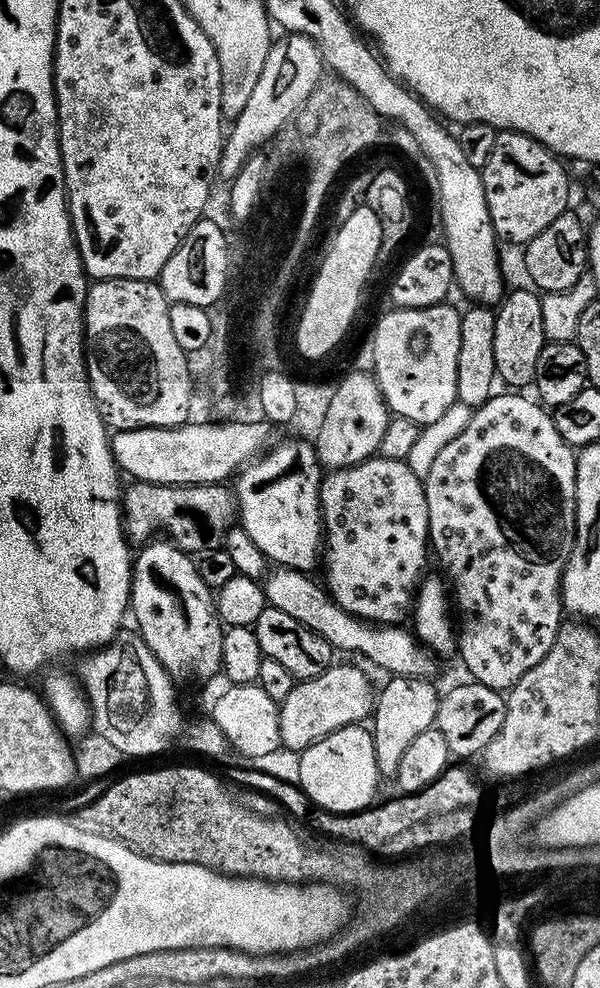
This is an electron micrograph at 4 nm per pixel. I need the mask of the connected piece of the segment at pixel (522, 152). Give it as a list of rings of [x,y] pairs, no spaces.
[[[497,131],[494,148],[490,151],[484,168],[479,169],[482,178],[482,190],[486,194],[486,206],[490,210],[490,222],[501,241],[513,240],[517,246],[528,244],[558,218],[558,214],[569,211],[568,172],[560,164],[556,153],[542,142],[530,138],[521,132]]]

